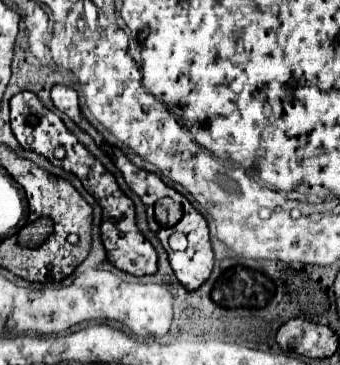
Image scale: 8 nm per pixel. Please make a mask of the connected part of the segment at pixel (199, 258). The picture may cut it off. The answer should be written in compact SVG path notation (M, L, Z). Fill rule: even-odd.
M185 202L185 208L183 208L183 218L179 224L175 224L173 228L160 228L157 232L157 237L161 241L161 244L167 254L169 254L169 262L171 262L171 268L177 276L177 280L187 288L187 290L197 290L211 274L213 270L213 250L211 250L211 240L209 240L209 228L207 228L207 222L205 218L189 204ZM175 233L183 233L187 240L189 240L189 246L185 250L173 250L169 245L169 238Z

